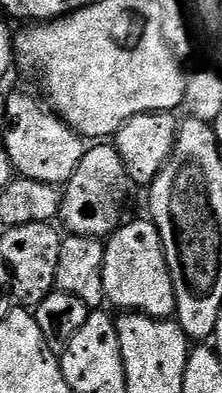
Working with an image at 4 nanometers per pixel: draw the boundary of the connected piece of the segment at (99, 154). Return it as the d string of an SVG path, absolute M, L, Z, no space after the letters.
M89 146L84 152L78 169L74 169L74 177L70 177L70 181L64 184L62 188L58 219L59 222L64 222L65 228L63 227L63 230L74 235L85 235L98 240L103 240L111 235L117 227L121 226L122 218L120 219L120 214L123 213L124 202L128 199L128 187L130 188L130 180L126 173L126 165L122 161L120 154L117 153L115 146Z

